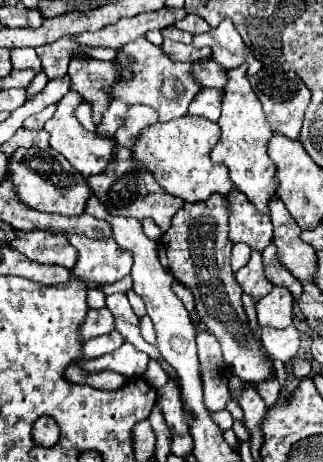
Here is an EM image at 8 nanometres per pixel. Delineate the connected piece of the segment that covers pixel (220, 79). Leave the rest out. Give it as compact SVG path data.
M207 61L203 65L195 63L195 67L193 67L193 75L203 87L223 89L225 87L225 73L227 73L225 67L217 65L215 61Z

